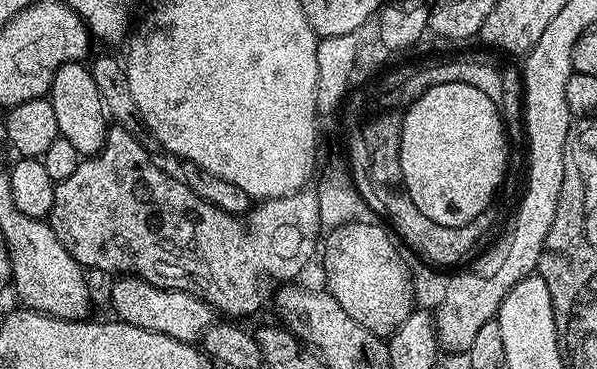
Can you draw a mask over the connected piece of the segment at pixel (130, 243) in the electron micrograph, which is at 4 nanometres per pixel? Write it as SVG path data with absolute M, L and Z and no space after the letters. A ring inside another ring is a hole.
M113 124L109 126L101 151L82 160L79 168L75 168L75 173L67 176L67 180L56 183L55 204L51 204L51 212L47 221L55 232L55 236L59 236L59 244L63 244L63 248L67 248L67 252L71 252L71 256L82 268L88 268L90 271L92 271L91 269L106 270L107 273L113 274L112 276L142 278L164 290L182 290L188 294L194 294L196 298L203 299L207 305L213 307L214 311L221 313L222 310L225 313L222 315L239 320L241 316L255 313L261 306L261 270L277 270L278 283L285 284L296 279L293 277L312 260L313 253L316 250L318 253L323 227L320 222L319 200L312 189L309 191L309 188L302 188L295 194L284 194L282 198L267 198L258 201L248 211L249 227L245 227L241 226L242 219L240 217L223 212L215 204L195 196L195 192L191 192L191 188L187 188L187 184L182 182L180 177L173 175L172 178L167 171L160 170L149 158L152 158L150 151L146 150L139 139L131 136L131 132L127 132L127 128Z

